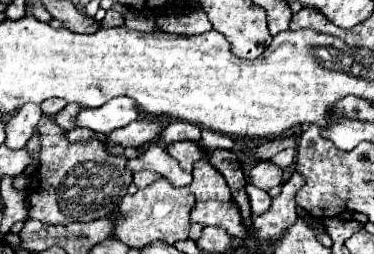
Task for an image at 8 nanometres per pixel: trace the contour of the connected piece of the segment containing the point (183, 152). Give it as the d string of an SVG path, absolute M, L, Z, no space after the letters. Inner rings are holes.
M185 140L185 142L175 142L171 148L167 148L167 152L171 156L175 156L175 160L179 160L179 164L183 164L183 168L187 172L193 172L193 164L197 160L207 158L207 152L203 146L199 146L193 140Z

